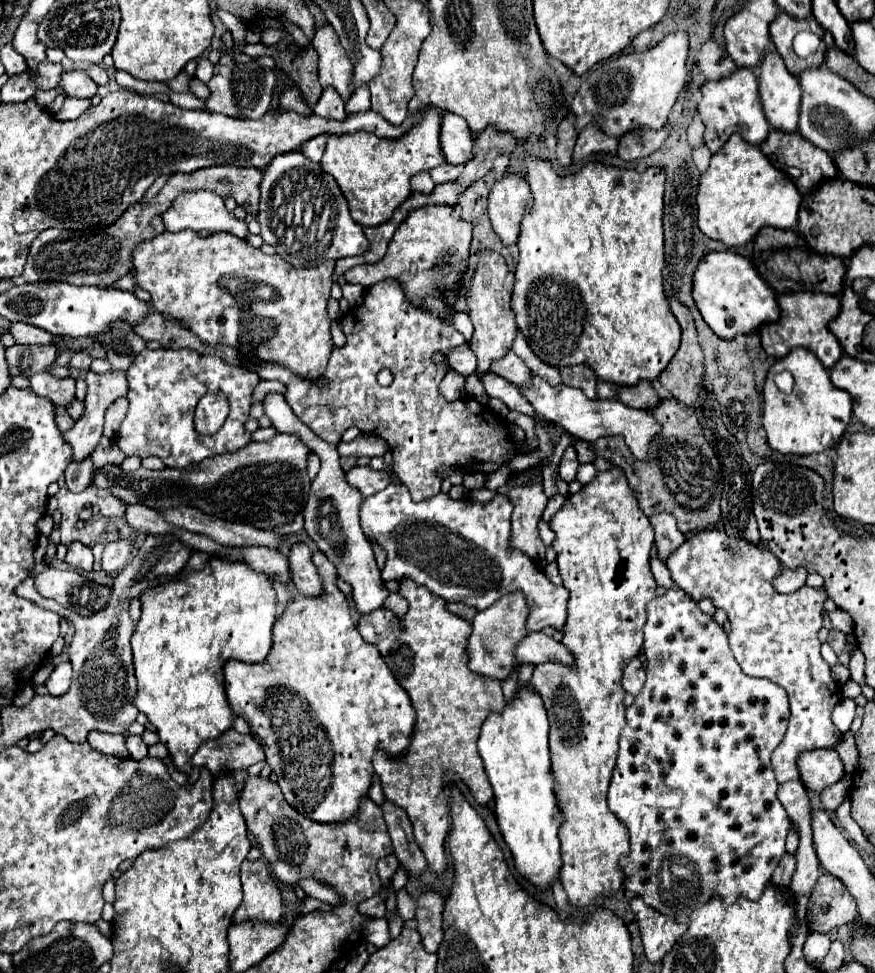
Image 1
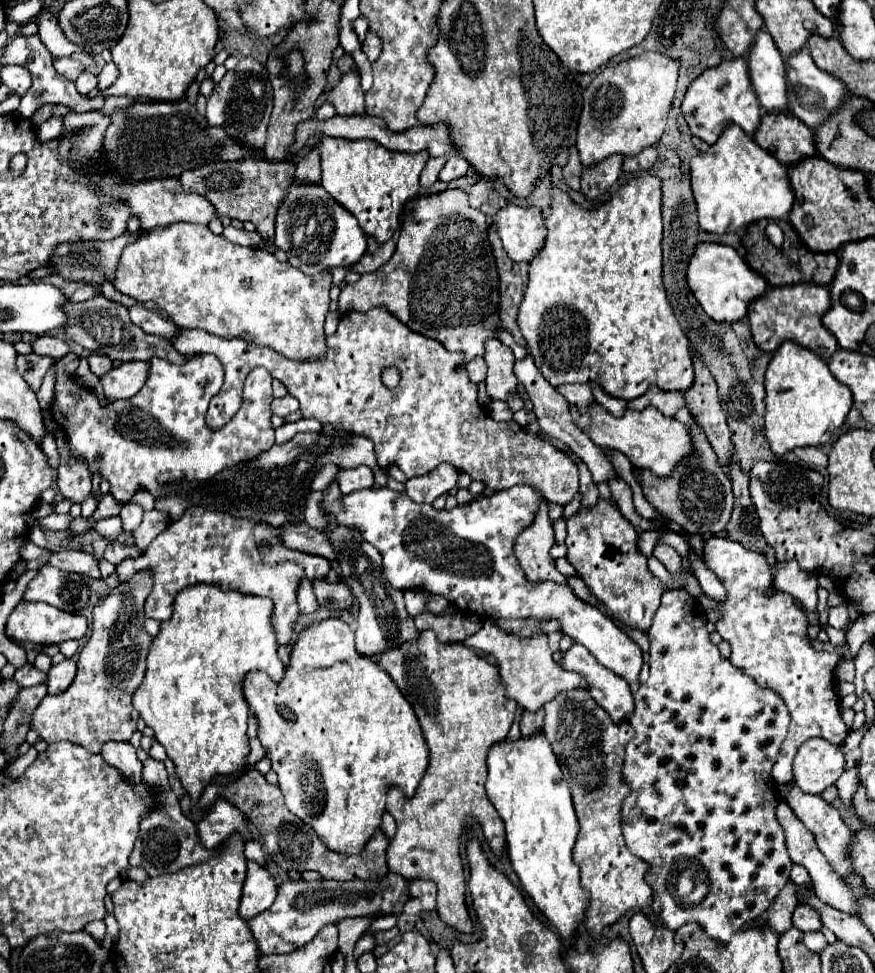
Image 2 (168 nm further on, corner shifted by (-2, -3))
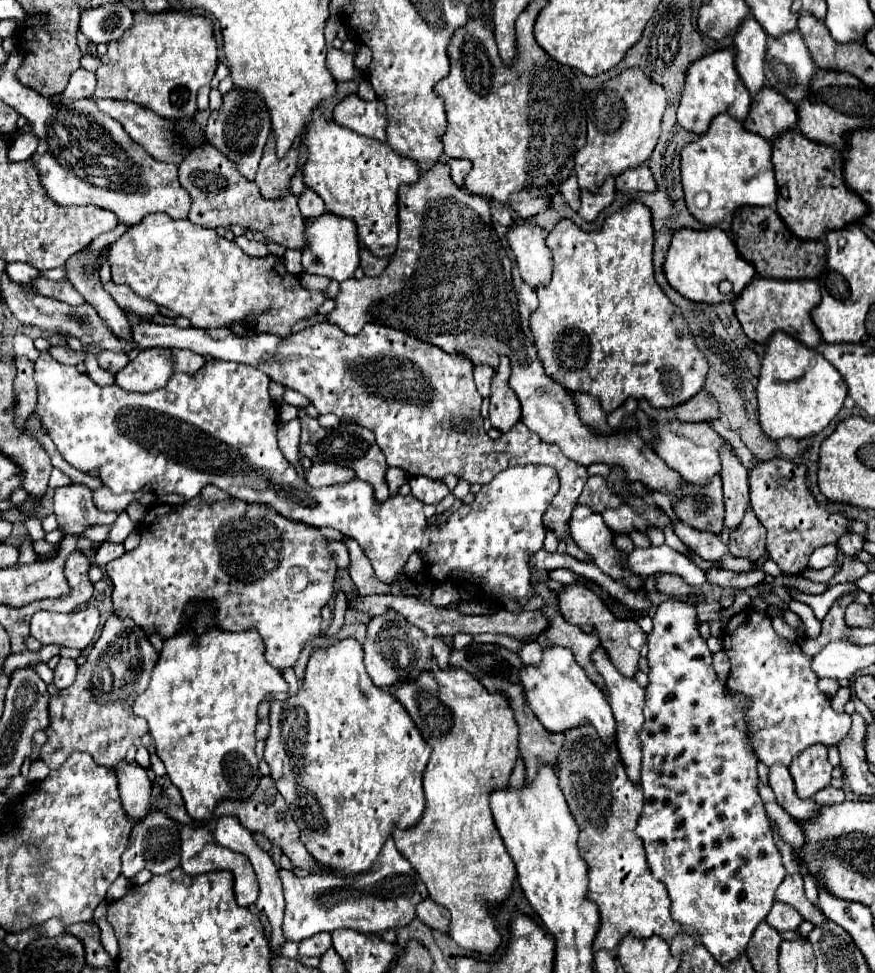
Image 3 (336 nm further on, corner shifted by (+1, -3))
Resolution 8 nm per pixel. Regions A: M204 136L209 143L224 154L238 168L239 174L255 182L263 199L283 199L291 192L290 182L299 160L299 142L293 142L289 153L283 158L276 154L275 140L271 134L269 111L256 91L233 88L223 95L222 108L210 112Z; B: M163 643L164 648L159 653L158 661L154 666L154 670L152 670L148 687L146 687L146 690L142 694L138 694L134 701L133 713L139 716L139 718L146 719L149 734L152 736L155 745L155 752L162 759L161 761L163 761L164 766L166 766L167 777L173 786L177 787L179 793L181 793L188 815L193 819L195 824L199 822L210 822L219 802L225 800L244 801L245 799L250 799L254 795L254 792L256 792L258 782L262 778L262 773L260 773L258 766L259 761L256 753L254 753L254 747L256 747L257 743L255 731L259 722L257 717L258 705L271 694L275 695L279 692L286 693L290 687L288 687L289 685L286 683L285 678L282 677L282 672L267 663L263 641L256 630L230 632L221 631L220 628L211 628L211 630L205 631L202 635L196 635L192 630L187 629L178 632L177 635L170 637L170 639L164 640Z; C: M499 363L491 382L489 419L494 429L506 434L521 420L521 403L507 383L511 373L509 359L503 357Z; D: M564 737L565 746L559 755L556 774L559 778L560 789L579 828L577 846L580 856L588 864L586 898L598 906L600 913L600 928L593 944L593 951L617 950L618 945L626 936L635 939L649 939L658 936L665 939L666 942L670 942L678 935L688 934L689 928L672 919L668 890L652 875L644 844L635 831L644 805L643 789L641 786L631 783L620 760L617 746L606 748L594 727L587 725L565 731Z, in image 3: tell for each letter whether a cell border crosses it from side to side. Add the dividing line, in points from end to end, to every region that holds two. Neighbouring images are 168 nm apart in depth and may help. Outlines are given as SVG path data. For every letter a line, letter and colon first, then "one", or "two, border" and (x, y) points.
A: two, border (271, 134), (266, 139), (254, 177), (255, 181)
B: one
C: one
D: one

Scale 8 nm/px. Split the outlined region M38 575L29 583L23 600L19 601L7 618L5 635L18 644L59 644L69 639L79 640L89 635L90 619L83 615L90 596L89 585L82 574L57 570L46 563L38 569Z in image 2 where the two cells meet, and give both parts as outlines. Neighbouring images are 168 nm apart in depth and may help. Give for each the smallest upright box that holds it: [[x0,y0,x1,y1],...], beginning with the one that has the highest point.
[[23,563,90,613],[5,601,90,645]]

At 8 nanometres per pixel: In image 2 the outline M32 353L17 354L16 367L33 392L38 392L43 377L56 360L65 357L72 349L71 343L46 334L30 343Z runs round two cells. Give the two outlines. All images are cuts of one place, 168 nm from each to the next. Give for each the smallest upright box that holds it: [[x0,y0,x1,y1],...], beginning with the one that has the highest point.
[[30,334,72,360],[16,353,56,392]]

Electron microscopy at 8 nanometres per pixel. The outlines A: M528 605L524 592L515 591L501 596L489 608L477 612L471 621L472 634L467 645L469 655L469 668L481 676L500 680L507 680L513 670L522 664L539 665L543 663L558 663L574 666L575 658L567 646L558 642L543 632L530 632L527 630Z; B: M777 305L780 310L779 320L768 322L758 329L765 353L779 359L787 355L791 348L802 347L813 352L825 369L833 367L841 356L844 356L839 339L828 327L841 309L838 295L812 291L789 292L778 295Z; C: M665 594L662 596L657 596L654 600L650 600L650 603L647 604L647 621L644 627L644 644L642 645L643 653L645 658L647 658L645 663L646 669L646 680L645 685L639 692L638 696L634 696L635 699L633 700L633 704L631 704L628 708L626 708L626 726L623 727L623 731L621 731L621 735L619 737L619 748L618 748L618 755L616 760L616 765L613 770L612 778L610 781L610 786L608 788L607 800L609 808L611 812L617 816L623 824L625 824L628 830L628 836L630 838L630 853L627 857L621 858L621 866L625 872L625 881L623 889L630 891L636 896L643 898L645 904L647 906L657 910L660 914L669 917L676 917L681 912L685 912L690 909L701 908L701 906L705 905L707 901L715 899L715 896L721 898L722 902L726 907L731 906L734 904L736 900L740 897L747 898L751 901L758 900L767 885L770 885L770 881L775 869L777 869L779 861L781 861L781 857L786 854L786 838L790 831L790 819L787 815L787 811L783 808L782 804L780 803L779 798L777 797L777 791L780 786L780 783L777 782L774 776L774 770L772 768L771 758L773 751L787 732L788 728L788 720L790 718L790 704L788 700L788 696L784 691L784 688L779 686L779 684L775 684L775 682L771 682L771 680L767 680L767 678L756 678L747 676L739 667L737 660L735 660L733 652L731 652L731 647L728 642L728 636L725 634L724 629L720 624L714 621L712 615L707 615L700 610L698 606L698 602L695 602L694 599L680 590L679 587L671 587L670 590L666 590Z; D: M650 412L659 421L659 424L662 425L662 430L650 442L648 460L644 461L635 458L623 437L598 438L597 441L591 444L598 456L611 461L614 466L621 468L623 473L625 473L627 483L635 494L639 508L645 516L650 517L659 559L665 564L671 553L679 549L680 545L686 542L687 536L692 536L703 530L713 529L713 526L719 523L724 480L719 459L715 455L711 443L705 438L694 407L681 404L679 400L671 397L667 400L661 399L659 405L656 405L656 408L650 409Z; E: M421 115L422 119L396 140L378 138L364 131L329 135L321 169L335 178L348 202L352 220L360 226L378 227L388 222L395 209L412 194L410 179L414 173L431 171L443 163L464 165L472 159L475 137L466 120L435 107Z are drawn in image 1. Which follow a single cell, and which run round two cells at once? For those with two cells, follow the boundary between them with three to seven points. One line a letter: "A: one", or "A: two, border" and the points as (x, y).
A: two, border (530, 632), (514, 649), (515, 658), (520, 664)
B: one
C: one
D: two, border (650, 517), (661, 512), (669, 513), (676, 521), (678, 529), (686, 536)
E: two, border (440, 111), (439, 147), (445, 162)

